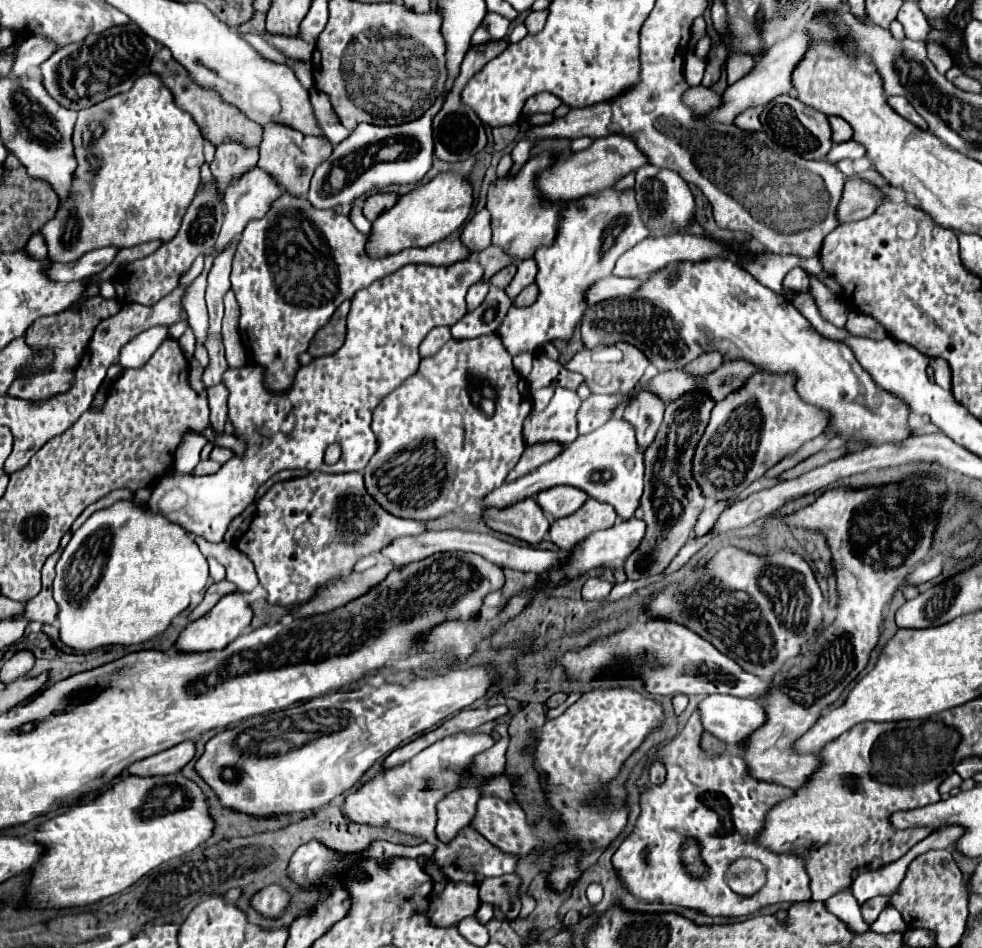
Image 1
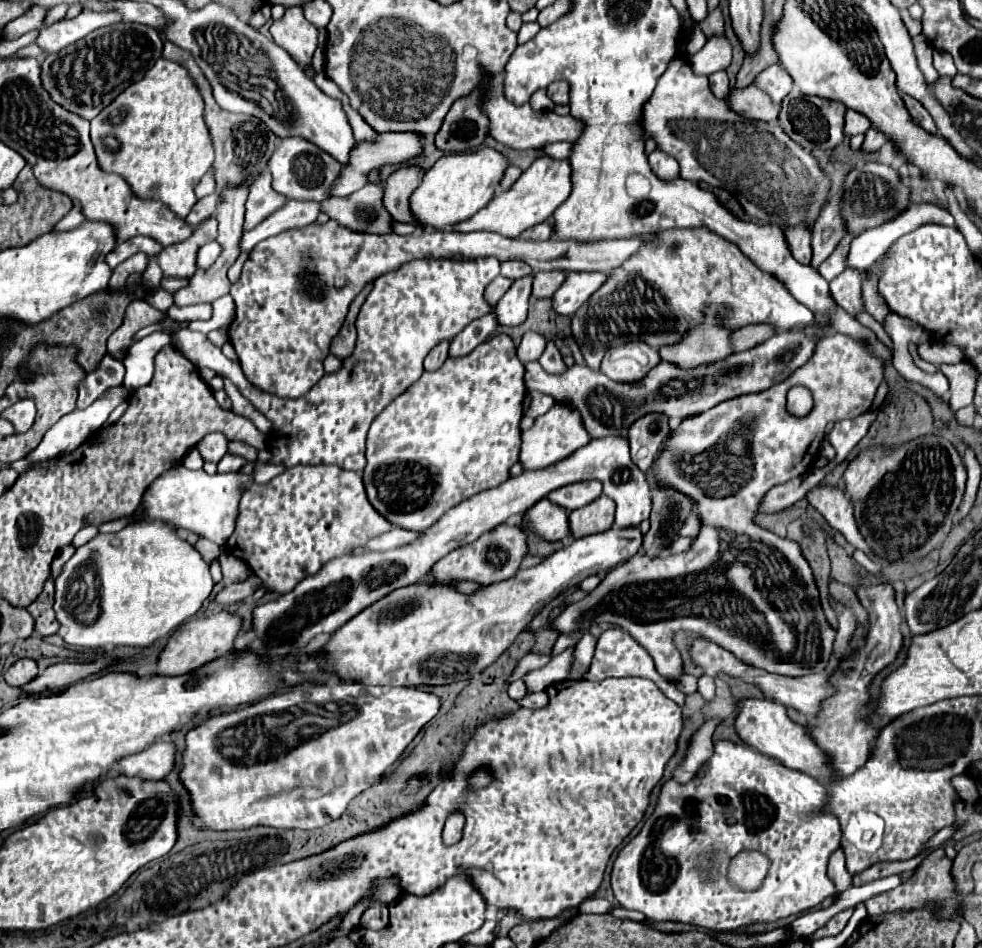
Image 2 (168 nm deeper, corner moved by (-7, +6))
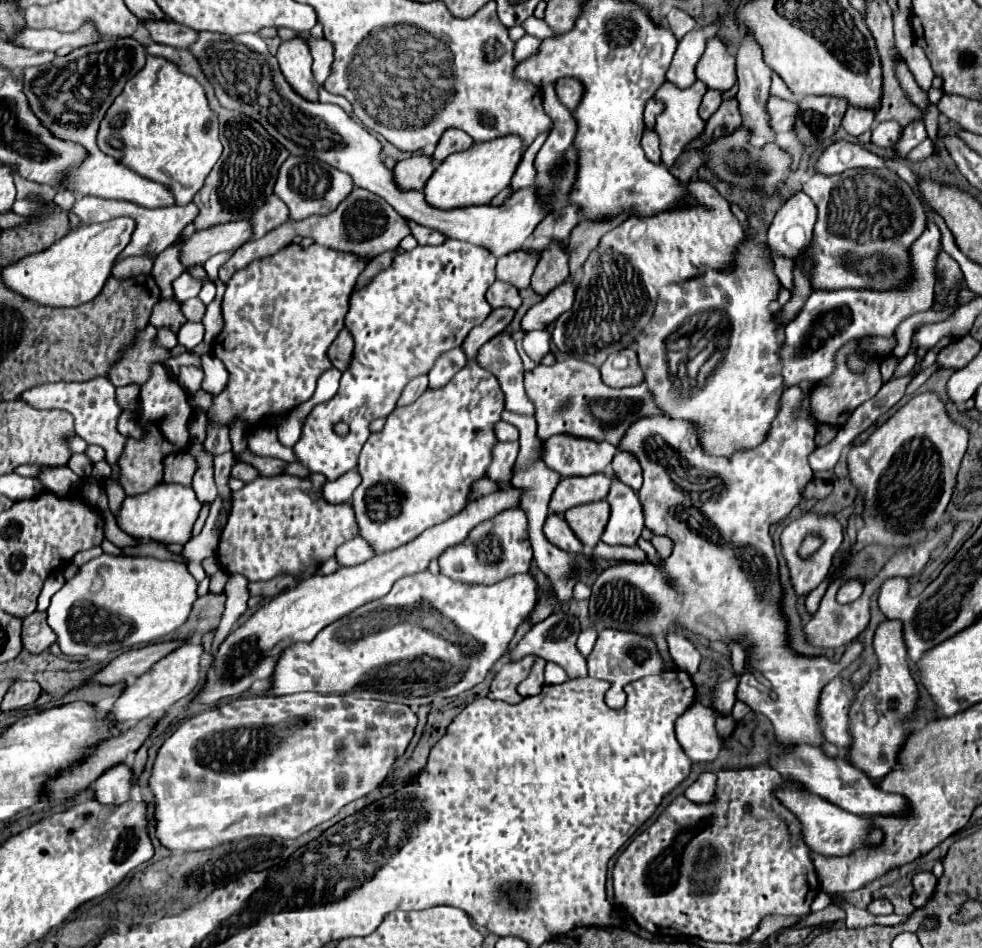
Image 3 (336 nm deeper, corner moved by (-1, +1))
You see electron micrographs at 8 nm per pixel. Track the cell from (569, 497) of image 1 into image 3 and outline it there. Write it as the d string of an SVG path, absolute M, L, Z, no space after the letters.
M601 472L591 474L591 476L561 478L559 486L555 488L551 496L549 510L555 514L563 514L573 506L603 500L607 492L609 492L609 478Z

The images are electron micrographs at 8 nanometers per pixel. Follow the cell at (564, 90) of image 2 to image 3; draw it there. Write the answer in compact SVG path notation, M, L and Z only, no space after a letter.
M559 78L559 80L555 82L555 92L557 92L559 102L561 102L565 108L573 110L573 108L579 104L579 100L581 100L583 86L581 86L579 80L575 80L575 78Z

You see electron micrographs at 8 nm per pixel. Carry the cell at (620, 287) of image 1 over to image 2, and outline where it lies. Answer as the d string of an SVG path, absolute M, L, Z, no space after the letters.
M567 273L561 289L553 295L557 315L573 315L605 283L605 273Z

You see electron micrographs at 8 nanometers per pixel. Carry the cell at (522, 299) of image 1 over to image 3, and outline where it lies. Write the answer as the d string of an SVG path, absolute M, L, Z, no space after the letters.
M551 240L545 246L543 258L537 262L537 268L531 278L531 288L539 296L547 296L555 286L565 282L569 278L569 266L567 266L567 254L563 252L563 242Z

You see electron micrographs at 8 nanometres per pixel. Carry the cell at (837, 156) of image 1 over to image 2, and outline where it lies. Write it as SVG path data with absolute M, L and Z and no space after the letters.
M871 127L871 129L865 133L863 151L865 151L865 153L877 153L885 143L889 143L889 137L887 137L885 133L881 133L879 129Z

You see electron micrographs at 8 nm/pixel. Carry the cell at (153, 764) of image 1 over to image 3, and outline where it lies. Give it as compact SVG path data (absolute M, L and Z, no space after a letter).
M123 762L103 772L95 782L95 798L103 804L121 804L129 800L129 790L135 786L133 770Z

